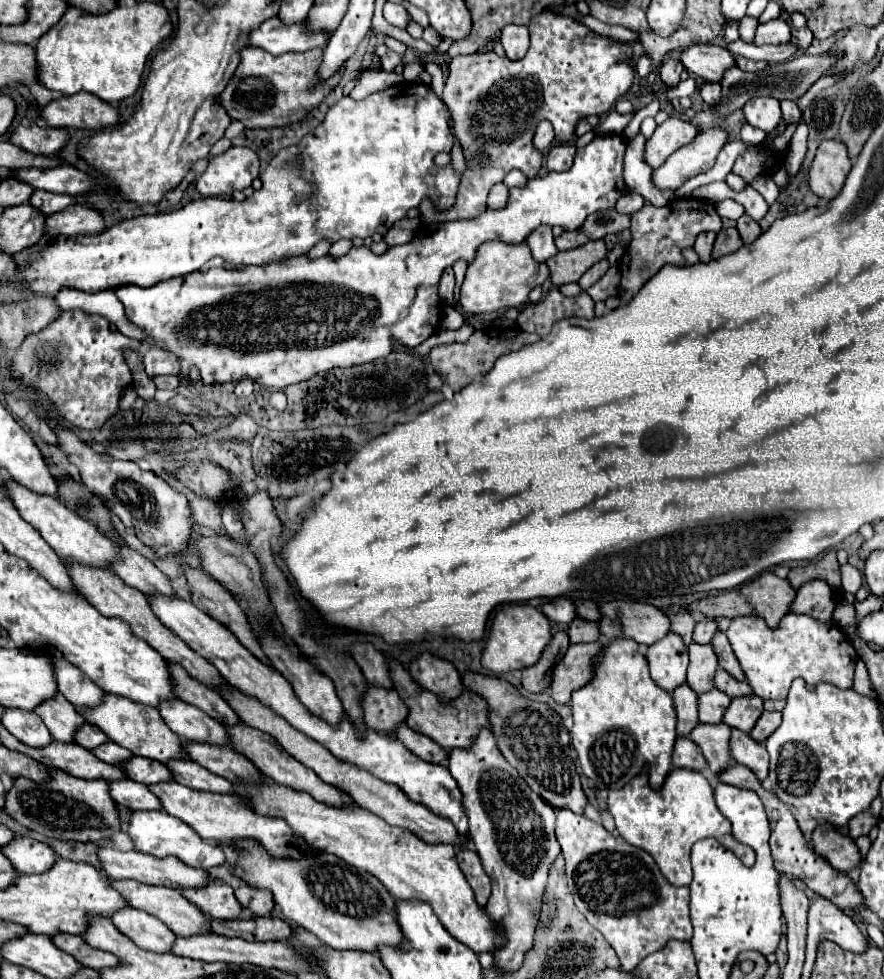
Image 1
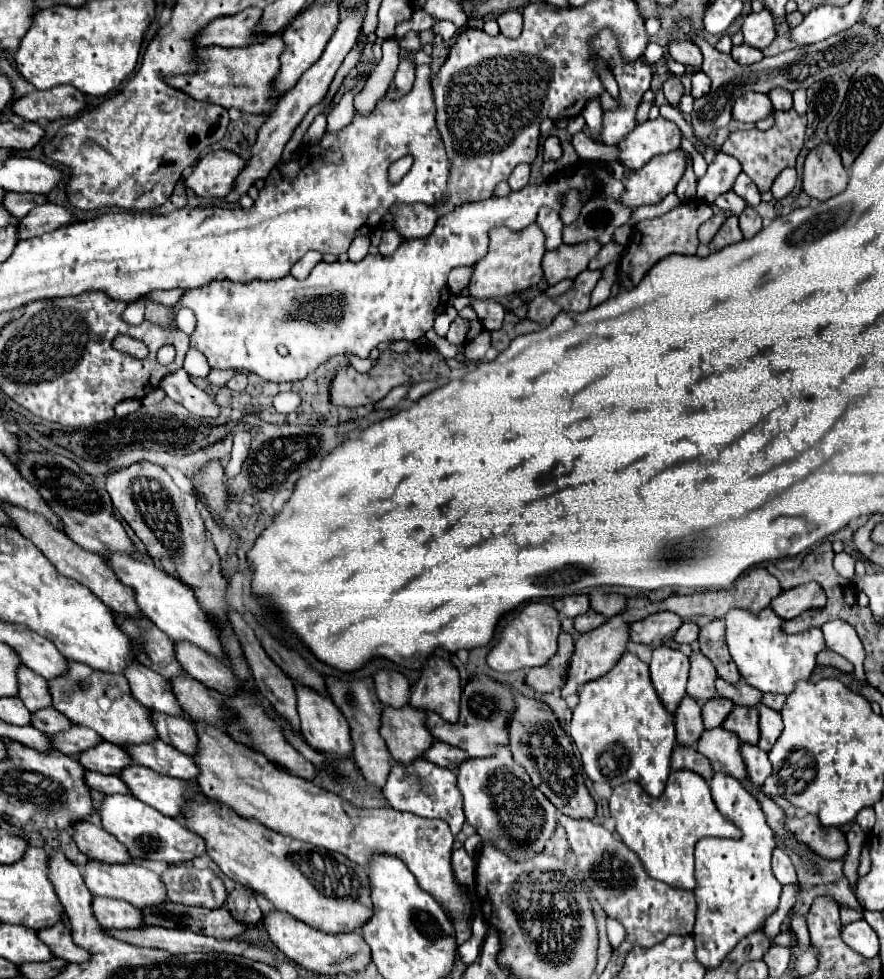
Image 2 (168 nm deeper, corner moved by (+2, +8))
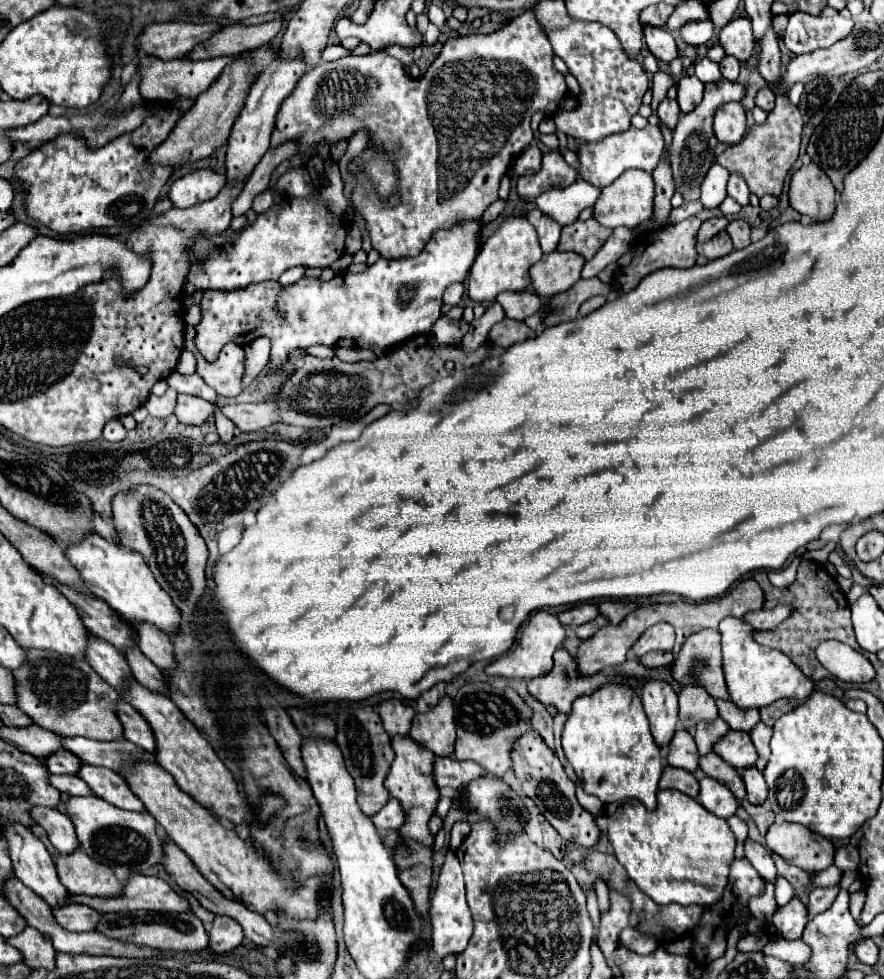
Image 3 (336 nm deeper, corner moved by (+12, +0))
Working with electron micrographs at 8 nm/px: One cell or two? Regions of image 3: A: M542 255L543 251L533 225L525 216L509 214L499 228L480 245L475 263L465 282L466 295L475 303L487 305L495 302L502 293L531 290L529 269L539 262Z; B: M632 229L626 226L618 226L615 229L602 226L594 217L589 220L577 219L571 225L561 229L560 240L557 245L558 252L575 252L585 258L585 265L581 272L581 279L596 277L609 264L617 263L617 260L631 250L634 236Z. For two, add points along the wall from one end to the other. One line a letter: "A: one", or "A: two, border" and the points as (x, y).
A: one
B: two, border (613, 229), (601, 247), (586, 261)

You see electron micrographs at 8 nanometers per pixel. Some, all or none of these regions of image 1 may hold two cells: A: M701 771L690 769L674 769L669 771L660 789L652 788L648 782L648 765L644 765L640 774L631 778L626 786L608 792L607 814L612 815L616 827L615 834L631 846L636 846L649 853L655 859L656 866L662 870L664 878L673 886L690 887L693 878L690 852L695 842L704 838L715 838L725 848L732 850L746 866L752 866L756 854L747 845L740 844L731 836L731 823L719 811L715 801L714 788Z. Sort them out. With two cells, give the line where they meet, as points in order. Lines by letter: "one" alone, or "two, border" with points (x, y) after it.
A: one

